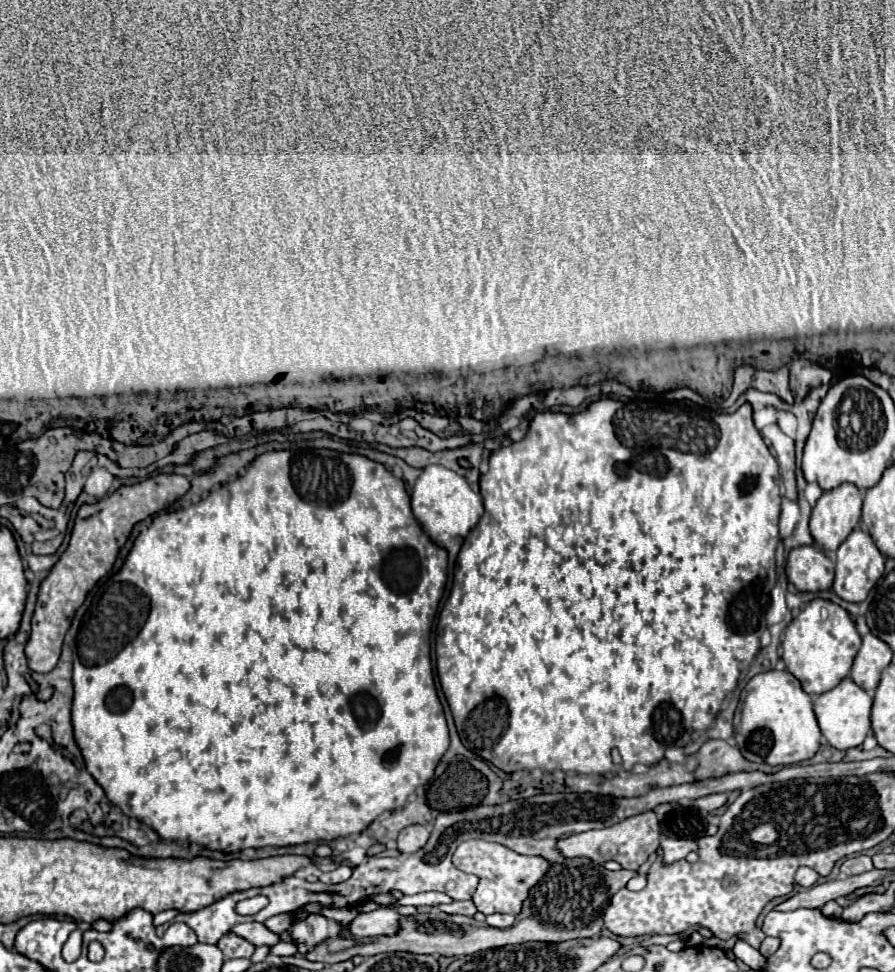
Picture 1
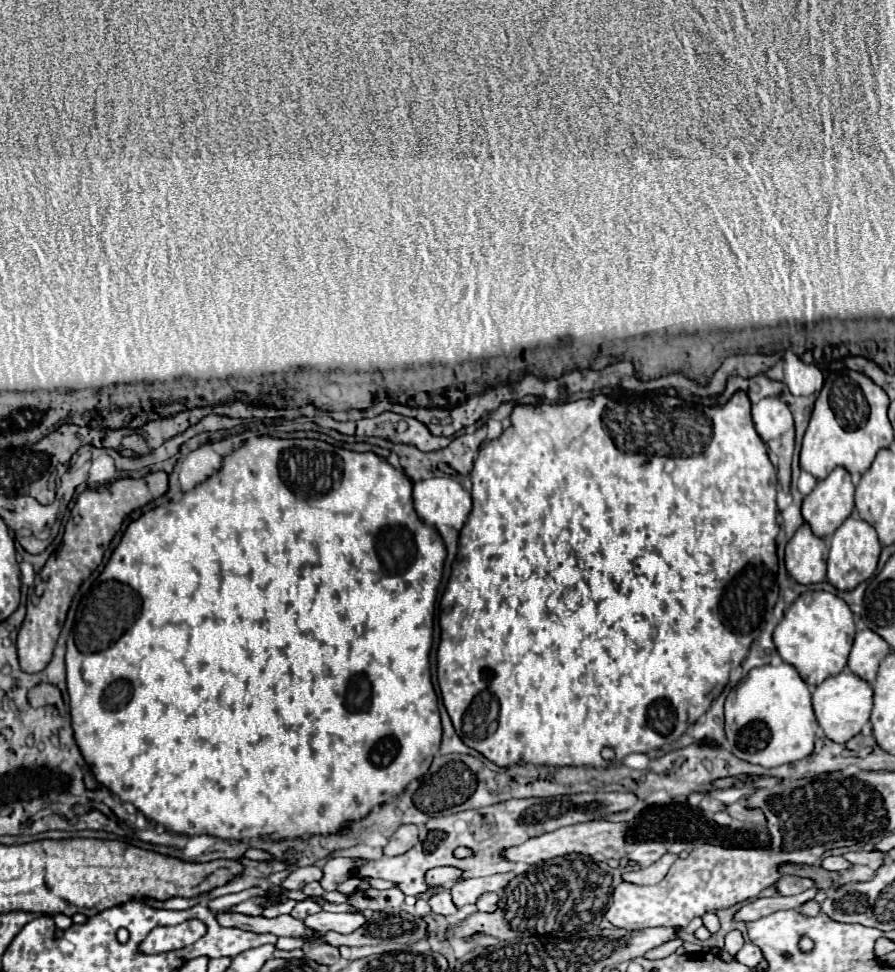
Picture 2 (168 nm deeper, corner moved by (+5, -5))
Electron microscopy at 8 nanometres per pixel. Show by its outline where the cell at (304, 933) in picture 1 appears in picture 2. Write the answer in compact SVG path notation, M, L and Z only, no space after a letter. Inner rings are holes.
M303 900L303 902L297 902L297 906L293 908L291 916L293 916L293 918L297 918L297 920L303 920L307 914L315 914L315 912L319 912L319 910L321 910L321 906L319 906L317 902Z

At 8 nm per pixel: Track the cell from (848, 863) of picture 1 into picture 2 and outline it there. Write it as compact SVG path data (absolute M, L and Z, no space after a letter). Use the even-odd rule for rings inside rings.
M825 856L823 860L821 860L821 866L825 868L825 870L833 870L833 872L841 872L841 870L847 870L847 868L851 868L853 864L849 864L843 856Z

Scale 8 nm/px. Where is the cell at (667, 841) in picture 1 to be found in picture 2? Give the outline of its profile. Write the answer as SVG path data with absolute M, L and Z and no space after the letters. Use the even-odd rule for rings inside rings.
M647 840L647 842L637 842L629 846L627 854L621 858L621 864L627 864L629 860L637 862L639 866L649 866L655 860L659 860L667 852L667 842L660 840Z

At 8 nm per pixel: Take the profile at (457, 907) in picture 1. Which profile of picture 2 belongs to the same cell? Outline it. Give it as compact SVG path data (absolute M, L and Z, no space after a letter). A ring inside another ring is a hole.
M437 890L437 892L433 892L427 902L429 902L429 906L431 906L431 910L433 910L435 914L449 916L449 914L455 914L455 912L457 912L457 908L455 908L455 904L451 902L451 896L449 896L447 890Z

